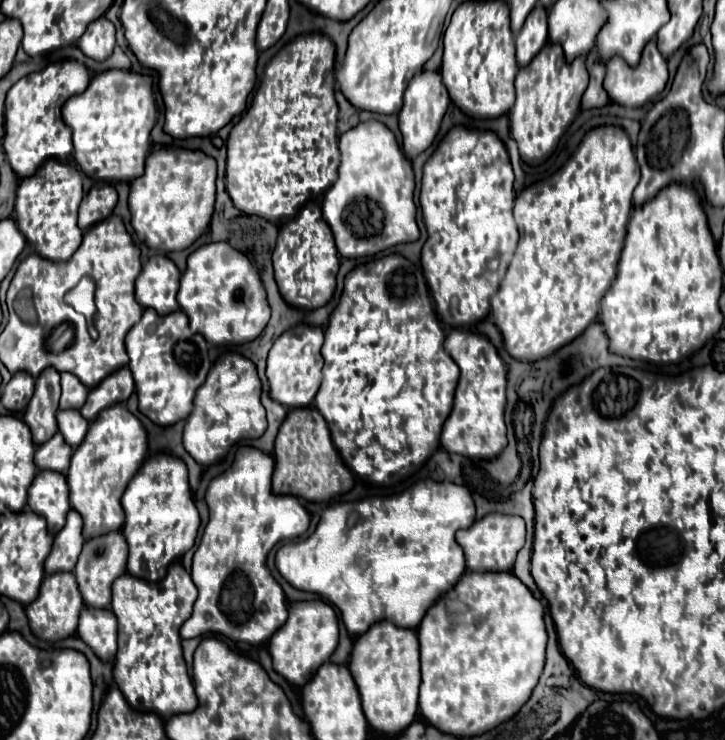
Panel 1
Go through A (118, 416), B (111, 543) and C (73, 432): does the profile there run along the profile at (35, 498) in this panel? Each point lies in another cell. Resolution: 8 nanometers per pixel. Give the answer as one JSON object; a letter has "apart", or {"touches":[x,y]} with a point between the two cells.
{"A":{"touches":[68,491]},"B":"apart","C":"apart"}

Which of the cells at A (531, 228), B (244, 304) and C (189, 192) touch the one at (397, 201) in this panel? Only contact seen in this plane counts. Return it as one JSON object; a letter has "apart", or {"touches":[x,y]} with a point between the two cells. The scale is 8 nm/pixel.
{"A":"apart","B":"apart","C":"apart"}

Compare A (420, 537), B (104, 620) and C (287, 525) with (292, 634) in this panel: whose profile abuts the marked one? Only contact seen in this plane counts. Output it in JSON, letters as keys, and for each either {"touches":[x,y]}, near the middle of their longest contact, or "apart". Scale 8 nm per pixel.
{"A":{"touches":[332,605]},"B":"apart","C":{"touches":[281,626]}}

